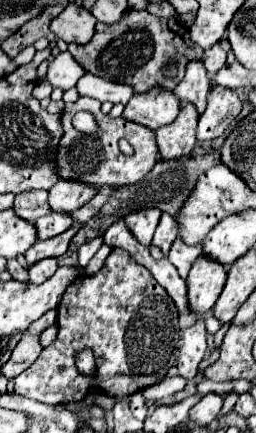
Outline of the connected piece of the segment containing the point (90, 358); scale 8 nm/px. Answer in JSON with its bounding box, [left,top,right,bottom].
[76,350,96,374]

